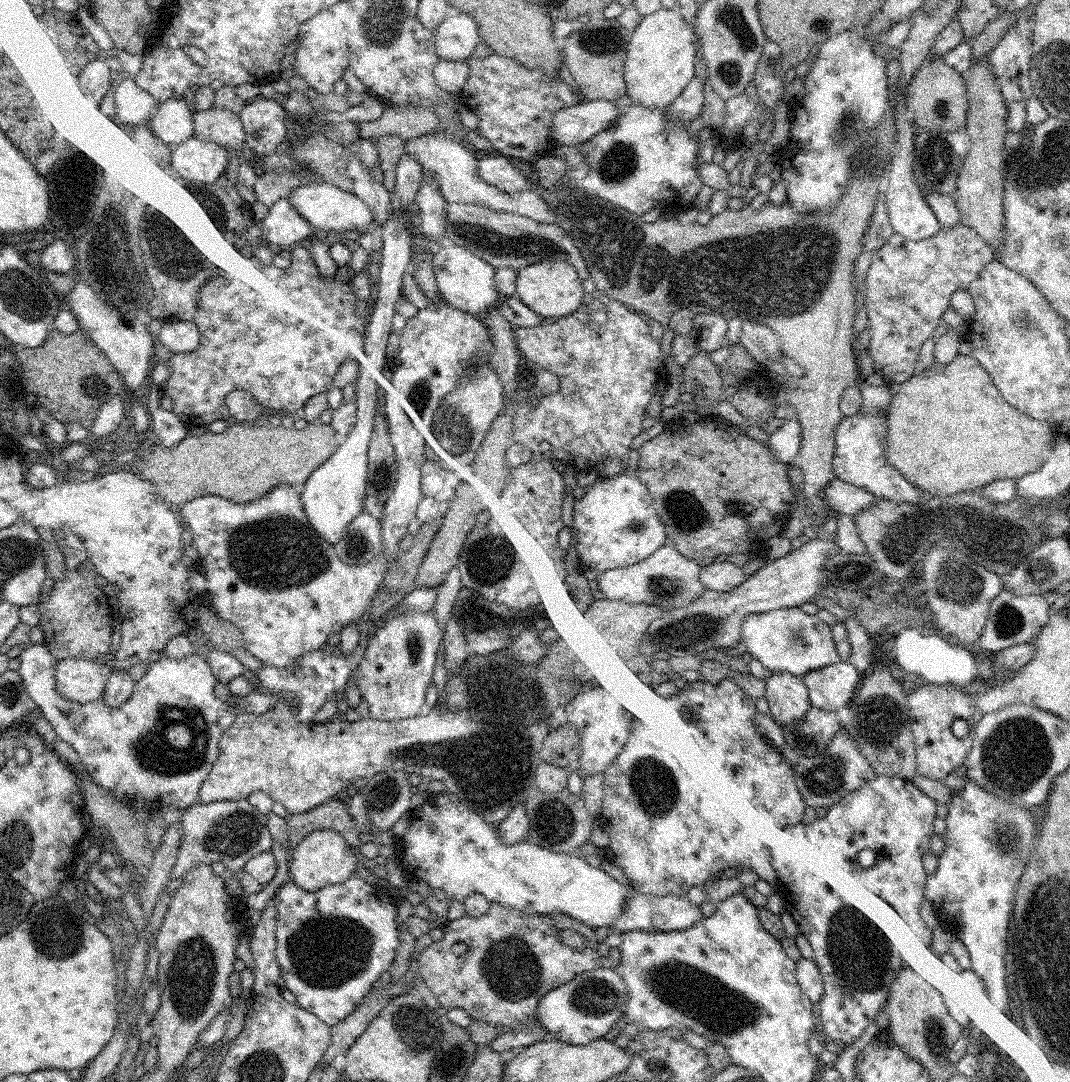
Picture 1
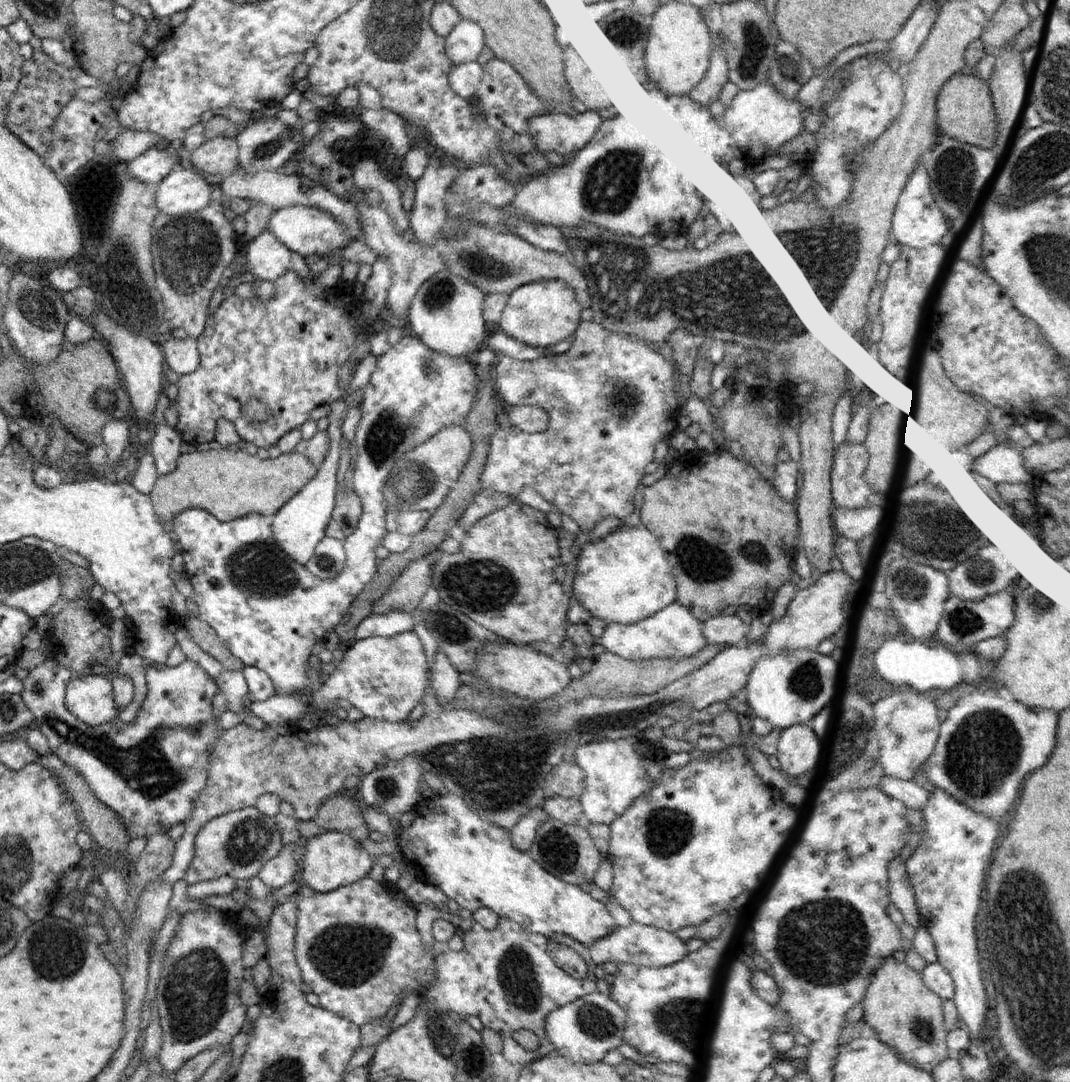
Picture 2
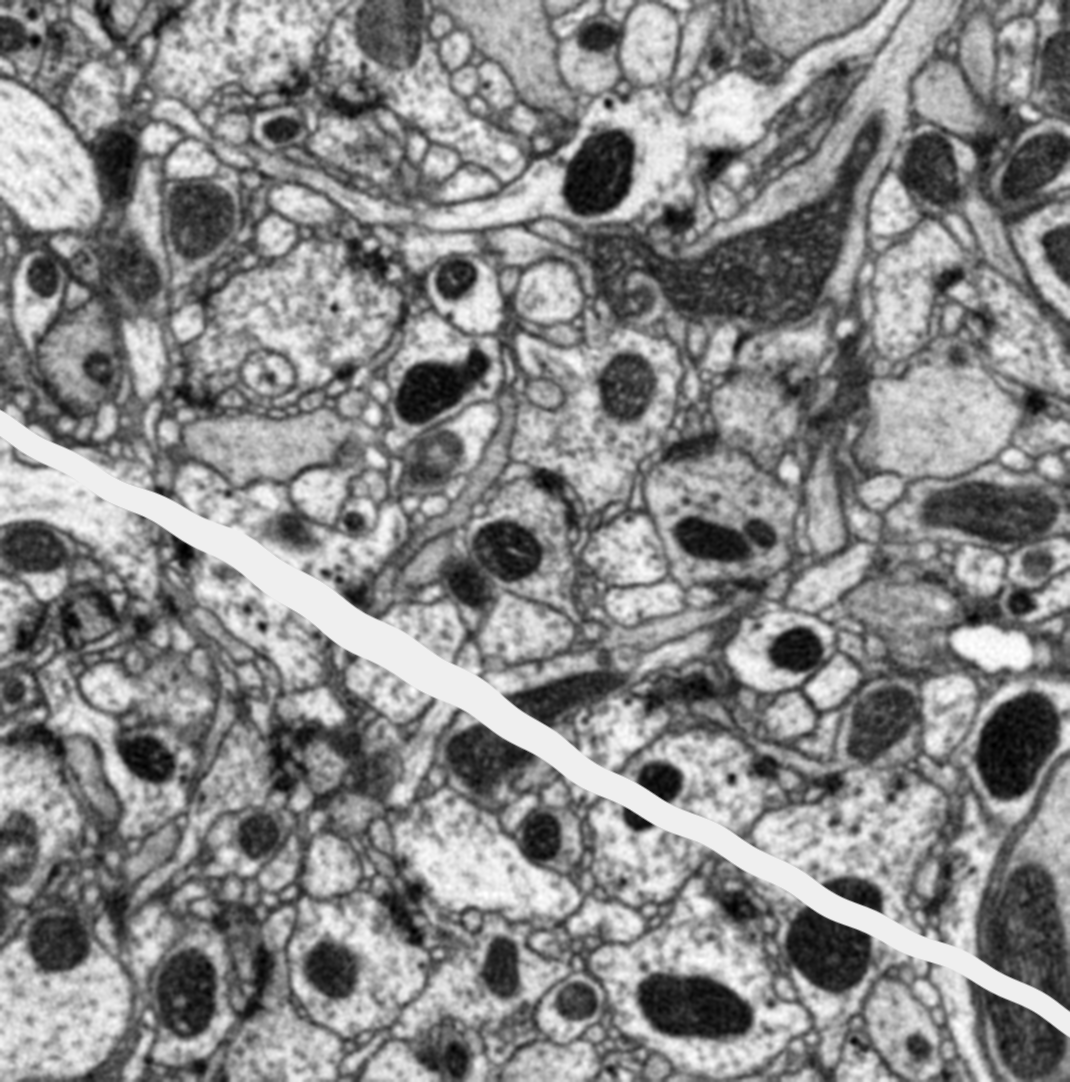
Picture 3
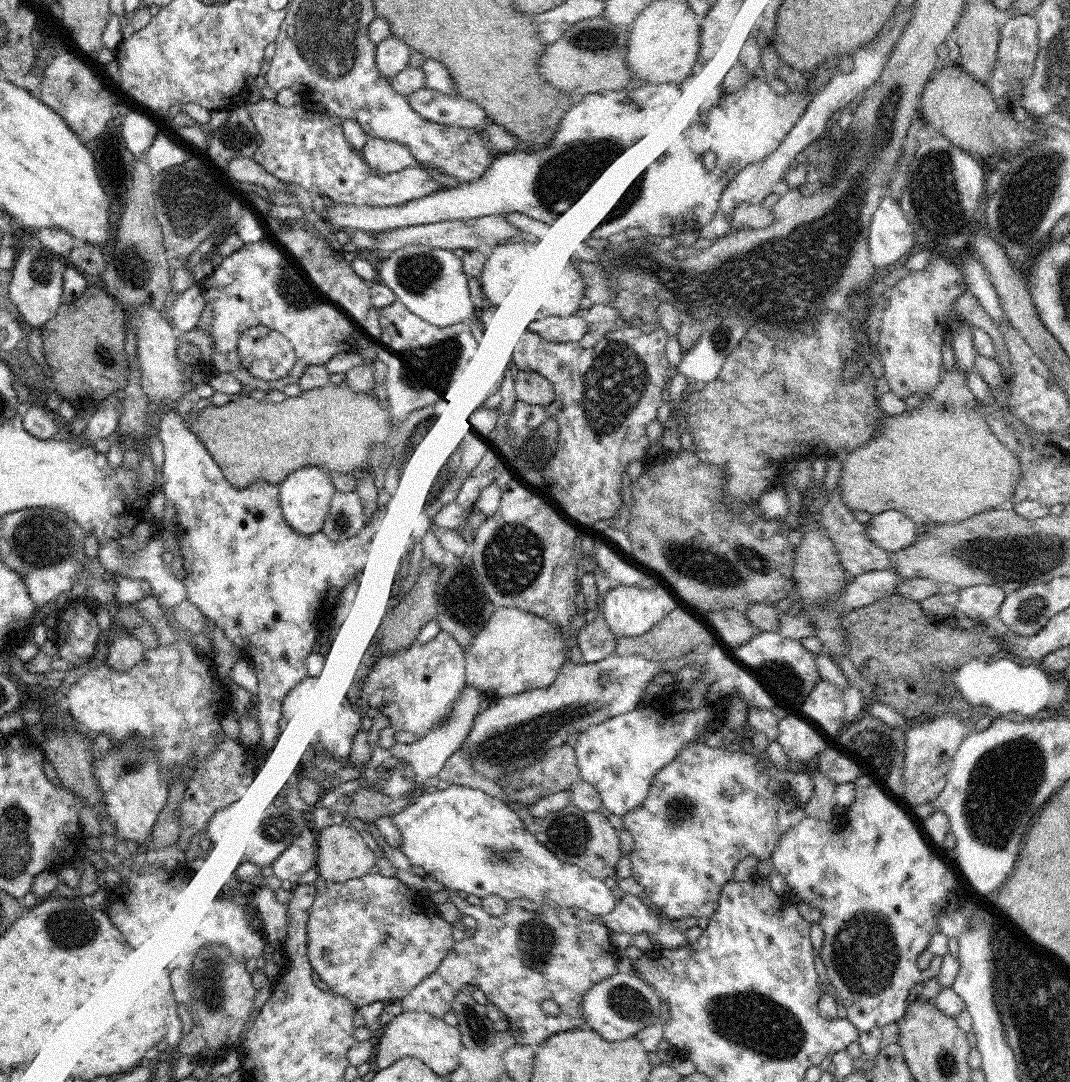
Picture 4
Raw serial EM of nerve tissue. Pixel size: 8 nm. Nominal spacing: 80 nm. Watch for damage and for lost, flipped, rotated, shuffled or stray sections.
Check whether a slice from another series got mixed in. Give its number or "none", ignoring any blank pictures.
none

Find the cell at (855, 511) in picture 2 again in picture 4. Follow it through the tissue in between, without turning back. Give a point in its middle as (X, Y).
(891, 531)

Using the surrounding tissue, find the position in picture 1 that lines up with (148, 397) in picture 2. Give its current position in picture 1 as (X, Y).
(143, 385)

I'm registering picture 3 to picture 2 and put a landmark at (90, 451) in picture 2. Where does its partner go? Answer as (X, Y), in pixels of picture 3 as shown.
(83, 417)

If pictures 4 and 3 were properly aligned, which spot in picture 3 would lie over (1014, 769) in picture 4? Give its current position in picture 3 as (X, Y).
(1024, 729)

